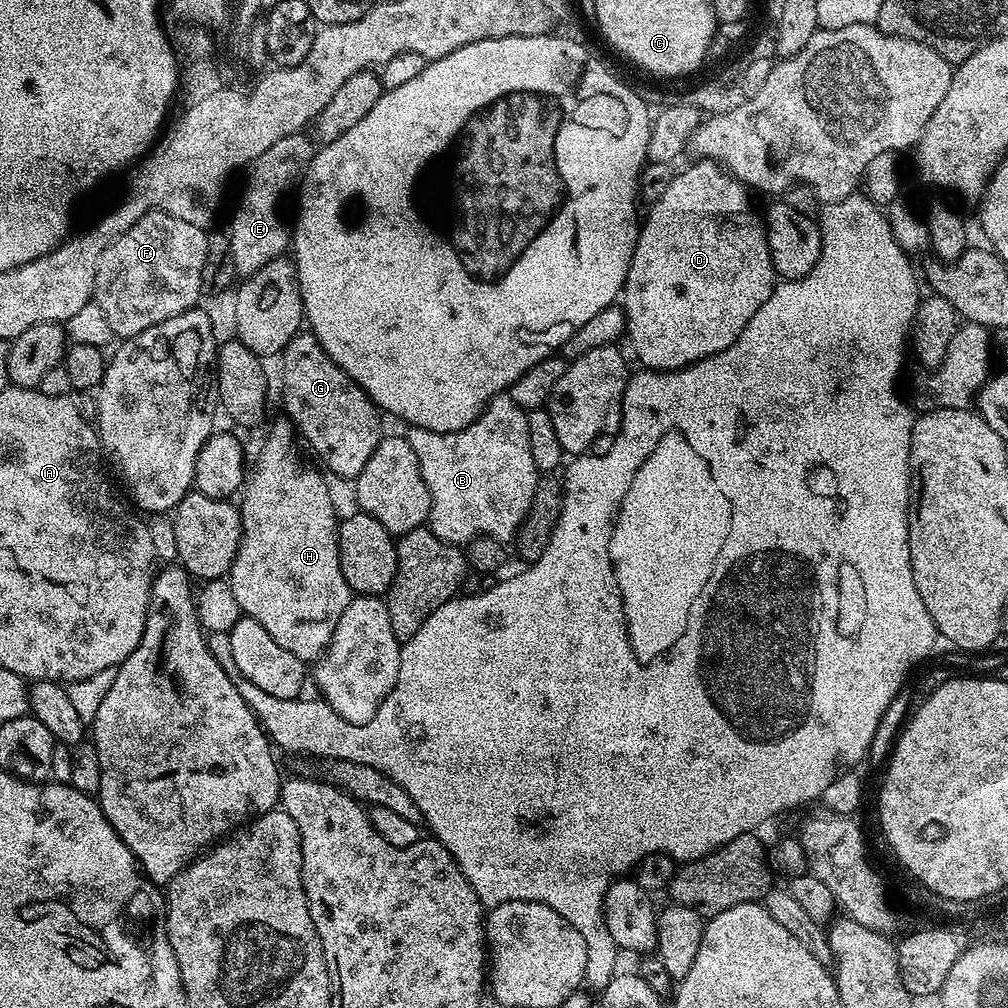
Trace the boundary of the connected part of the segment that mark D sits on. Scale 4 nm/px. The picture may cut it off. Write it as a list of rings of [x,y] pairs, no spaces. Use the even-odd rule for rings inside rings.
[[[696,162],[693,168],[688,168],[685,172],[677,171],[672,180],[662,190],[662,198],[658,198],[655,204],[647,209],[648,217],[643,217],[638,228],[636,238],[636,249],[632,255],[632,261],[628,267],[628,273],[624,279],[622,289],[622,304],[624,300],[624,316],[628,319],[628,340],[632,343],[632,348],[636,351],[636,356],[641,360],[645,369],[654,372],[675,372],[682,368],[688,368],[691,364],[696,364],[699,360],[710,358],[722,350],[726,350],[742,334],[742,330],[758,314],[762,302],[770,298],[772,289],[778,283],[778,273],[770,258],[768,249],[768,234],[765,221],[758,213],[752,209],[752,200],[749,189],[738,180],[733,180],[727,172],[723,171],[718,164],[711,162]]]

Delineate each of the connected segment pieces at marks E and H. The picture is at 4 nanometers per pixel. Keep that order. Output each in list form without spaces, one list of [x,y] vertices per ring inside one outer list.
[[[303,131],[290,134],[288,139],[274,142],[270,150],[262,150],[258,158],[247,165],[248,181],[244,184],[244,193],[240,196],[240,205],[236,208],[236,213],[232,216],[232,233],[228,236],[228,252],[230,263],[233,266],[235,275],[240,278],[247,278],[262,270],[268,262],[283,257],[290,248],[290,224],[284,221],[284,199],[288,196],[288,191],[295,189],[301,183],[302,177],[308,171],[308,163],[314,155],[312,148],[313,137],[304,136]]]
[[[287,418],[274,421],[268,441],[260,448],[256,469],[253,472],[251,469],[250,479],[243,489],[244,501],[238,504],[242,534],[238,554],[226,579],[234,590],[234,598],[238,598],[243,615],[262,622],[262,627],[282,650],[290,650],[299,660],[315,662],[328,649],[338,618],[342,618],[354,593],[346,578],[342,578],[338,562],[338,515],[328,493],[328,484],[314,469],[304,468],[299,447],[298,432],[292,421]]]

